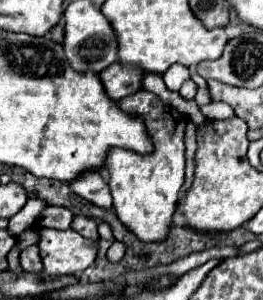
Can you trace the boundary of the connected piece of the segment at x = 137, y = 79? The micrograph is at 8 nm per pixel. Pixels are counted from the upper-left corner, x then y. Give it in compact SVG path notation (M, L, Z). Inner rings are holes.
M114 62L100 74L100 78L108 96L118 102L120 98L126 98L142 90L144 74L146 72L138 66L126 66L126 64Z

